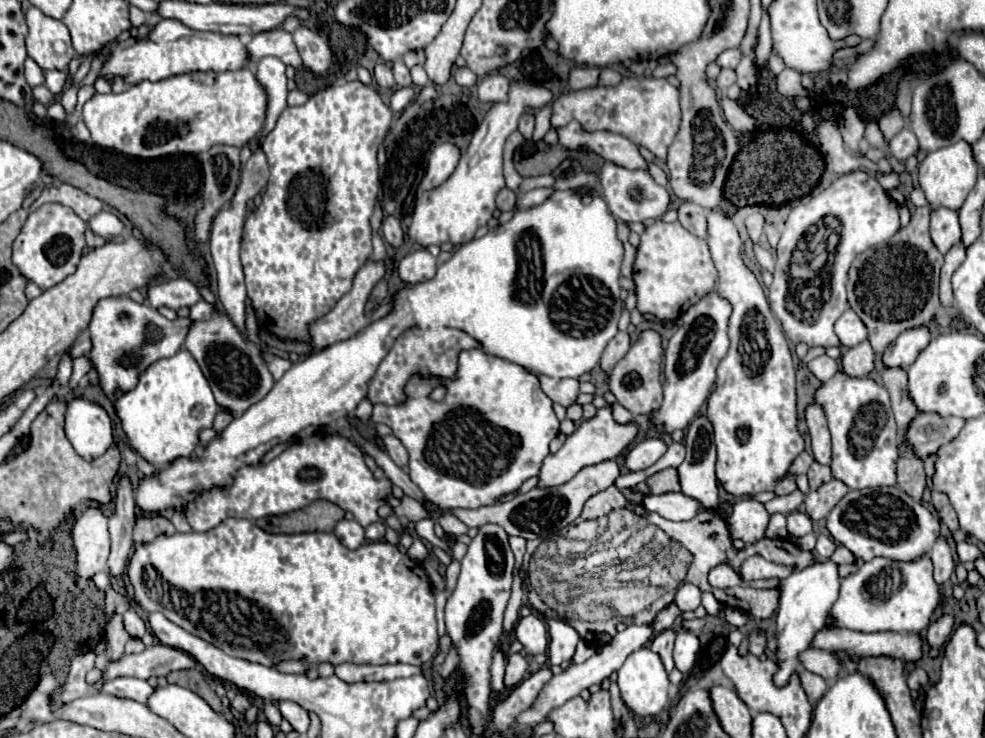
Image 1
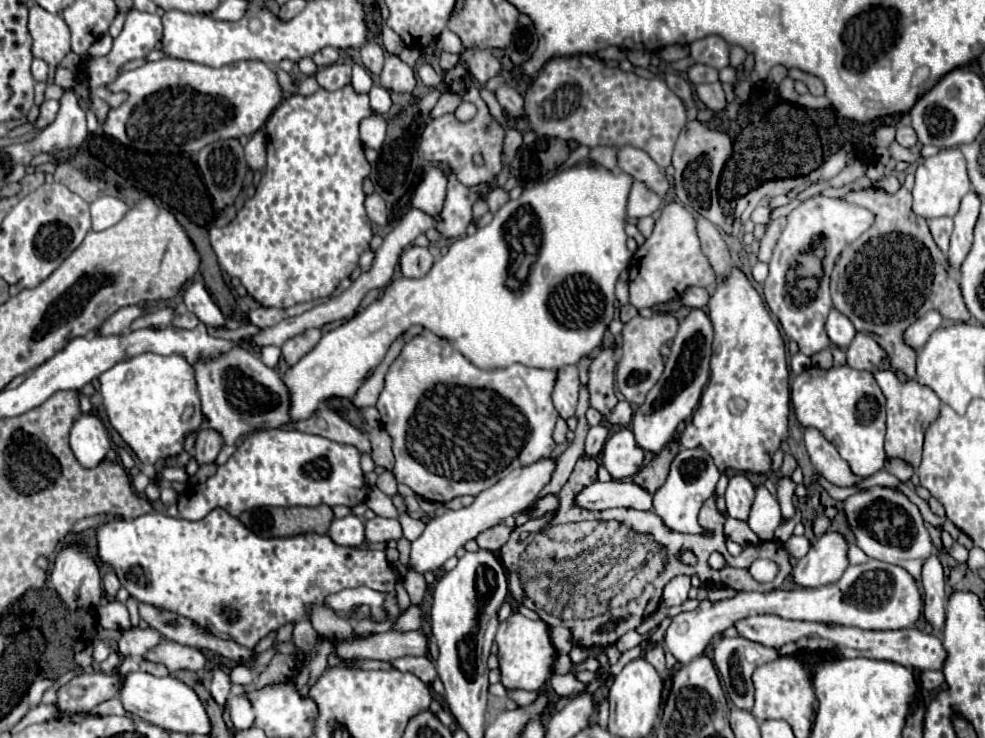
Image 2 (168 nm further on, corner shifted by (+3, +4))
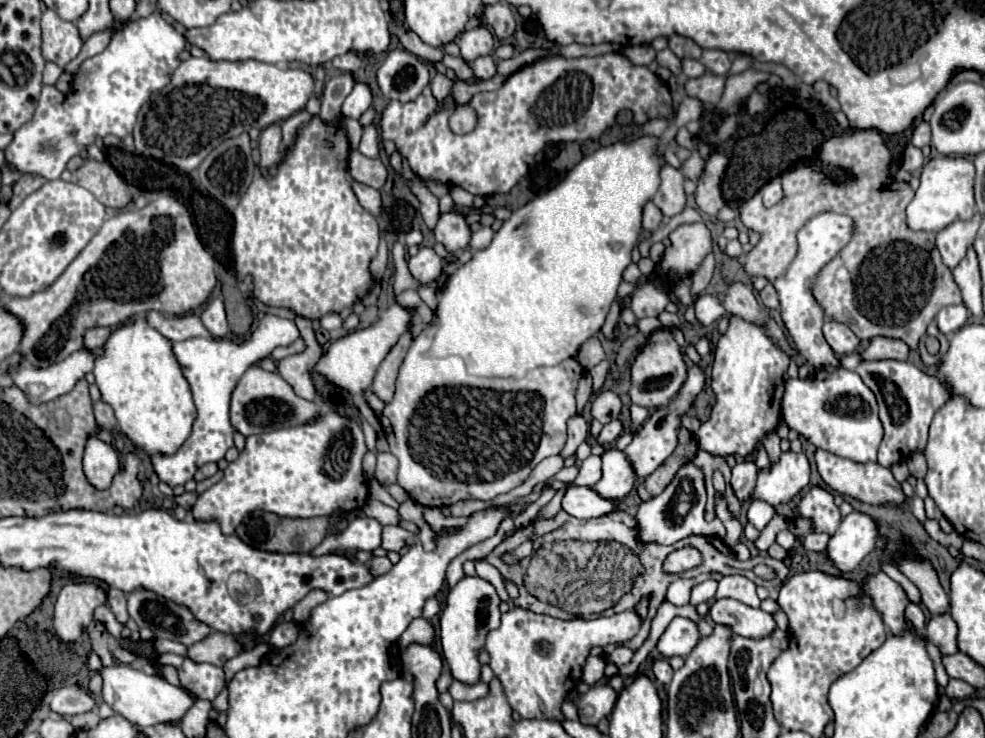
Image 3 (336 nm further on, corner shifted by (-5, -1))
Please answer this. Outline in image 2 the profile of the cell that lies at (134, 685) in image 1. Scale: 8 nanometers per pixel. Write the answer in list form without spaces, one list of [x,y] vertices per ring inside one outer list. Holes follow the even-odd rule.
[[[92,672],[72,678],[58,694],[58,710],[66,714],[90,712],[120,694],[120,674]]]

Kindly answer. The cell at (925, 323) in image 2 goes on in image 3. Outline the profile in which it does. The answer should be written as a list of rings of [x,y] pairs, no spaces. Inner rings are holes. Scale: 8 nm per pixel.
[[[952,305],[952,307],[944,307],[938,311],[936,315],[936,323],[940,327],[940,331],[944,335],[952,335],[954,331],[958,331],[964,323],[968,321],[968,309],[966,305]]]

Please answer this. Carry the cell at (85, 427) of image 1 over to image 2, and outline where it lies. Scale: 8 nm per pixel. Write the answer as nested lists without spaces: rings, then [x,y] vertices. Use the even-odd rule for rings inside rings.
[[[80,414],[70,430],[70,448],[84,468],[98,466],[110,450],[110,438],[102,420],[94,414]]]

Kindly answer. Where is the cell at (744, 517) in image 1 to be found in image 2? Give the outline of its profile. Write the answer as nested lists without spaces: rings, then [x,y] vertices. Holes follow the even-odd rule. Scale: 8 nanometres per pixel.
[[[744,474],[732,476],[728,482],[728,490],[726,490],[728,516],[746,522],[748,512],[752,508],[752,496],[754,496],[754,488],[752,488],[750,480]]]

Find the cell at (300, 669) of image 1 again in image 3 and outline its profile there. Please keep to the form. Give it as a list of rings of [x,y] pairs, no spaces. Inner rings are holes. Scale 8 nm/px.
[[[136,589],[136,591],[128,593],[126,597],[128,597],[128,613],[136,621],[136,625],[140,629],[142,627],[152,629],[158,639],[172,639],[172,641],[180,641],[190,647],[210,633],[210,627],[204,625],[202,621],[198,621],[188,609],[184,609],[182,605],[176,605],[174,601],[168,601],[166,597],[160,597],[148,589]]]

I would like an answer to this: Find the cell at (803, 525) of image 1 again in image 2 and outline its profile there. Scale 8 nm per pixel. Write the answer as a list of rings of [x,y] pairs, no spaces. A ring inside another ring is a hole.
[[[780,478],[776,480],[776,498],[778,498],[778,504],[782,508],[782,518],[788,522],[794,518],[796,514],[796,508],[794,508],[794,502],[792,502],[792,494],[794,494],[794,488],[796,484],[790,480],[790,478]]]

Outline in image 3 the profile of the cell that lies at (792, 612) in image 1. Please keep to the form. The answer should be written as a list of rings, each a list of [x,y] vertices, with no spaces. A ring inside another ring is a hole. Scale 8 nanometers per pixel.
[[[852,511],[842,519],[838,531],[828,541],[828,557],[840,571],[848,573],[874,549],[876,537],[876,521],[866,513]]]

